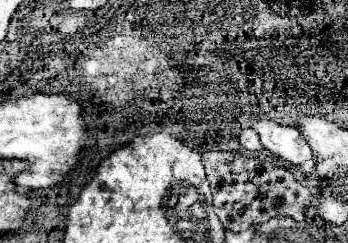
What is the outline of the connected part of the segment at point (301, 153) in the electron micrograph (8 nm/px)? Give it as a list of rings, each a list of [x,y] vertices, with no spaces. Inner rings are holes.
[[[256,117],[252,121],[252,129],[260,135],[260,143],[284,161],[302,165],[310,159],[310,145],[300,137],[296,127],[280,125],[268,117]]]

